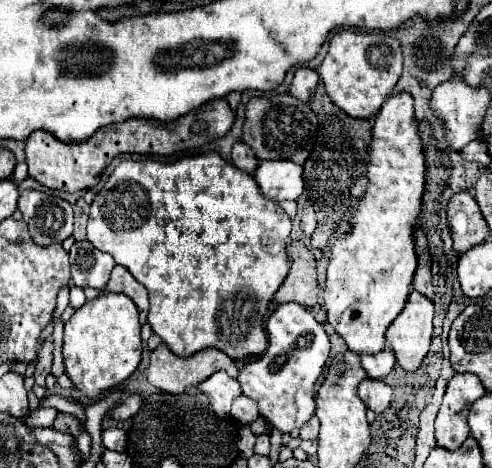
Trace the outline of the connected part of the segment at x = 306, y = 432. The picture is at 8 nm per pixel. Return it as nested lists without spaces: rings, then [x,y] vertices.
[[[314,415],[307,423],[300,428],[299,437],[302,440],[312,440],[318,437],[320,428],[320,422],[318,418]]]

